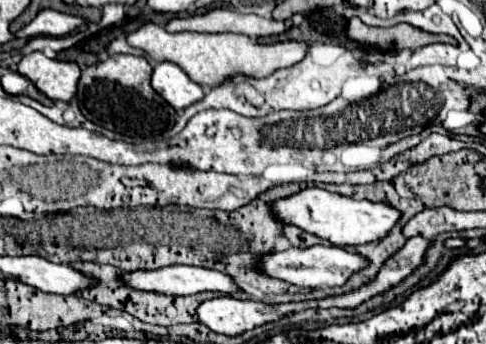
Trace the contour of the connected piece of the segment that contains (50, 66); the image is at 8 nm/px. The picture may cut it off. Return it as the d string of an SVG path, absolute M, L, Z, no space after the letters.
M41 51L29 53L19 63L19 73L35 83L35 87L53 101L69 101L77 93L79 65L55 61Z

